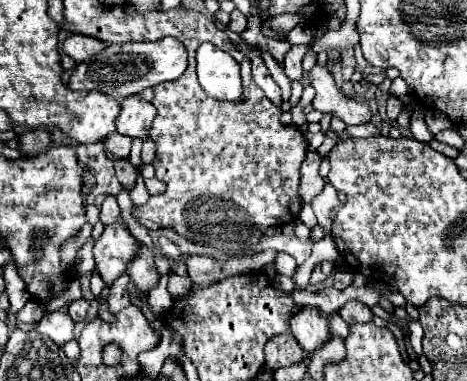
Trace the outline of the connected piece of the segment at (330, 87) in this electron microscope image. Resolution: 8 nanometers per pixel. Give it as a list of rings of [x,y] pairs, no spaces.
[[[316,63],[308,75],[310,75],[310,85],[316,89],[316,97],[312,101],[312,107],[316,111],[330,113],[332,117],[342,119],[346,125],[370,123],[372,119],[370,107],[342,93],[328,67]]]

